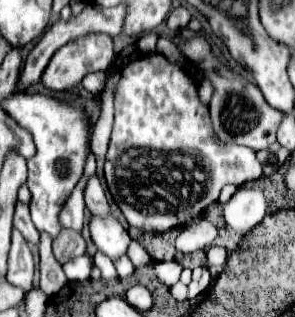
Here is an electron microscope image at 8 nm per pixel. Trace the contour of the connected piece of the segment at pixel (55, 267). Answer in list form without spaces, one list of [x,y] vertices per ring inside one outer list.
[[[40,233],[40,289],[46,295],[56,295],[68,283],[62,265],[52,255],[52,239]]]

